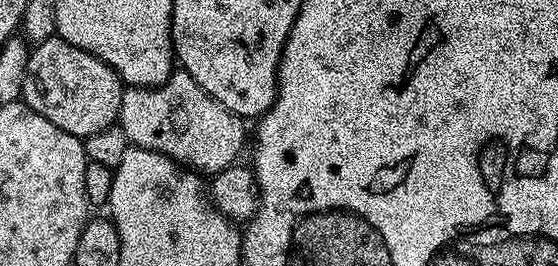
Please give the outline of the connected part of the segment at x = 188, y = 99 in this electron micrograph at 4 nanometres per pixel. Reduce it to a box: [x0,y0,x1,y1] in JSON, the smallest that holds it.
[117,69,249,177]

